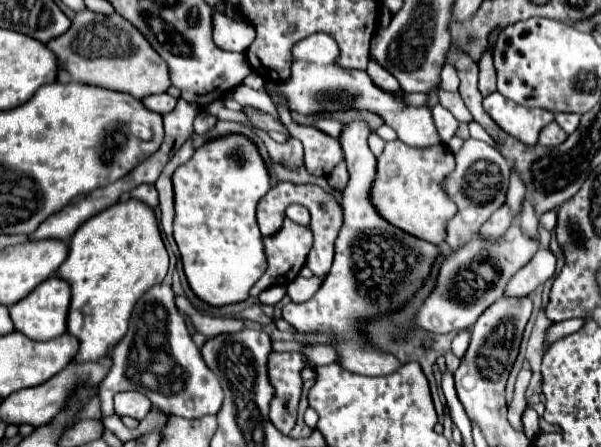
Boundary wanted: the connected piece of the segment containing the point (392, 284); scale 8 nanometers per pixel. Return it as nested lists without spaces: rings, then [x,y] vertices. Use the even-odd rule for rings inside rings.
[[[351,121],[343,127],[339,141],[343,149],[343,157],[349,169],[349,185],[343,191],[343,227],[335,241],[335,261],[325,277],[321,289],[305,303],[289,303],[283,307],[283,319],[289,321],[297,331],[329,331],[337,337],[337,353],[339,365],[359,375],[389,375],[401,367],[399,359],[369,347],[361,341],[359,323],[367,317],[385,315],[399,309],[427,279],[431,271],[431,263],[439,249],[427,241],[421,241],[405,231],[397,231],[397,227],[389,225],[379,217],[375,207],[369,203],[371,183],[375,179],[377,159],[367,147],[367,135],[371,133],[365,121]],[[381,281],[387,281],[389,287]],[[387,297],[389,301],[379,301]]]

